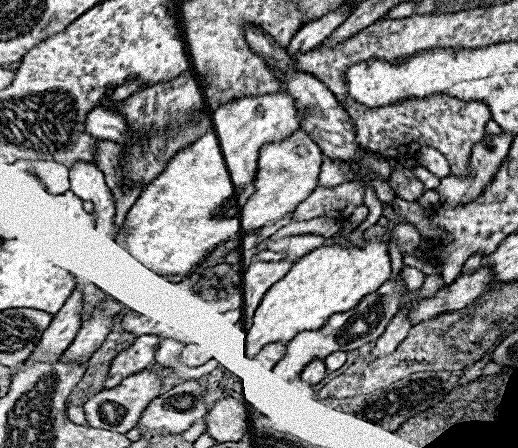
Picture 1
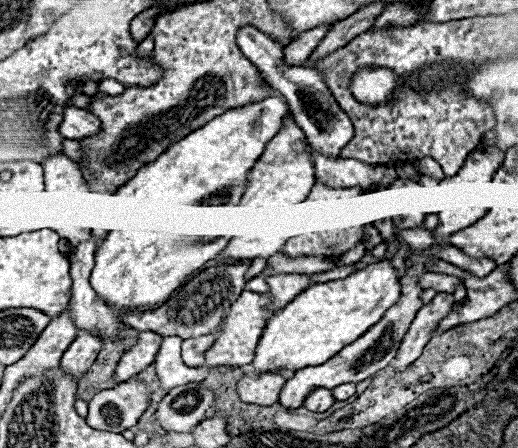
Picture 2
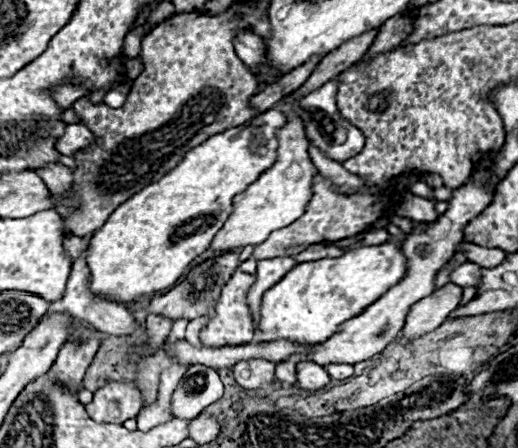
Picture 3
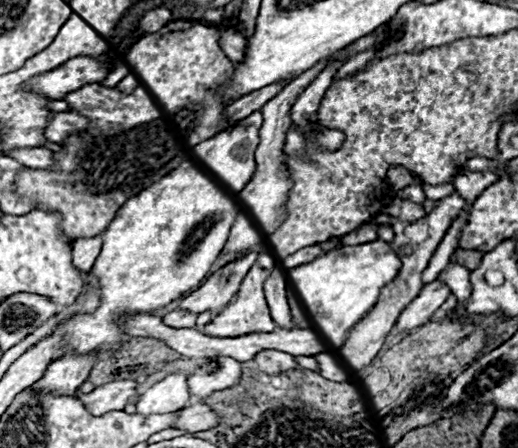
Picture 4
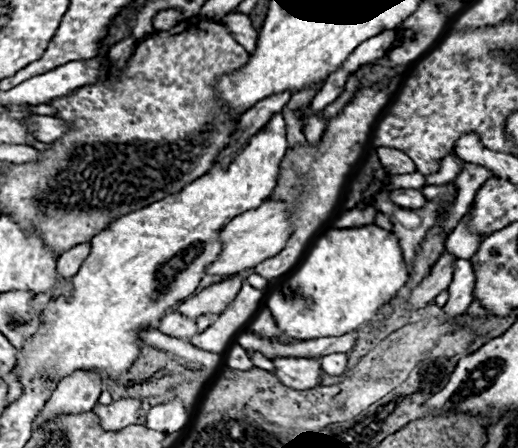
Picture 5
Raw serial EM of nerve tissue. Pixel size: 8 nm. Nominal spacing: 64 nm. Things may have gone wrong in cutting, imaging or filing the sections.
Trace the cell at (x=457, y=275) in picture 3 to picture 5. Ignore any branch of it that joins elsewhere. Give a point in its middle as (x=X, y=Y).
(x=464, y=276)

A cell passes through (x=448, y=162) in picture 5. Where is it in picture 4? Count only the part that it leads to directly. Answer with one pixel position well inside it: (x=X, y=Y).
(x=438, y=192)

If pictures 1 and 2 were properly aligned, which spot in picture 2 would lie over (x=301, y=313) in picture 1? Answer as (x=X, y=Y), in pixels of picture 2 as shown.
(x=303, y=350)

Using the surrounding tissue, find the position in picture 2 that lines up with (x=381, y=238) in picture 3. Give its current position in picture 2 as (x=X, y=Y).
(x=381, y=251)

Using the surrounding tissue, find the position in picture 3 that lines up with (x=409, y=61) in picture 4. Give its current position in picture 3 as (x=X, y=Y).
(x=420, y=54)

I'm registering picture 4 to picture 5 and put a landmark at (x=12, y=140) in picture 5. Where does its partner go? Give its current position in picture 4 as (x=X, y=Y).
(x=10, y=138)

